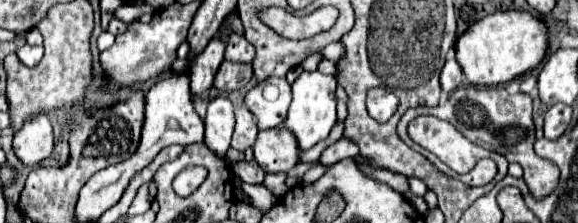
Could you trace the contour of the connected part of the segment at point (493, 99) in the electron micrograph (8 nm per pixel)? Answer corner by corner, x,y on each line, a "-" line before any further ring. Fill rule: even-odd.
460,87
458,91
454,91
450,95
450,99
434,109
430,107
416,107
416,109
408,109
400,123
398,123
398,135
400,139
406,143
406,139
410,139
408,135
408,117
420,117
420,115
434,115
438,119
444,119
448,123
454,123
454,127
472,143
496,151
500,155
504,155
508,161
518,163
524,169
524,179
532,191
534,197
544,197
548,193
554,191
554,187
558,185
558,167
548,161
542,159
534,153
532,145
534,145
534,121
532,121
532,97
524,95
524,93
516,93
510,95
504,87

